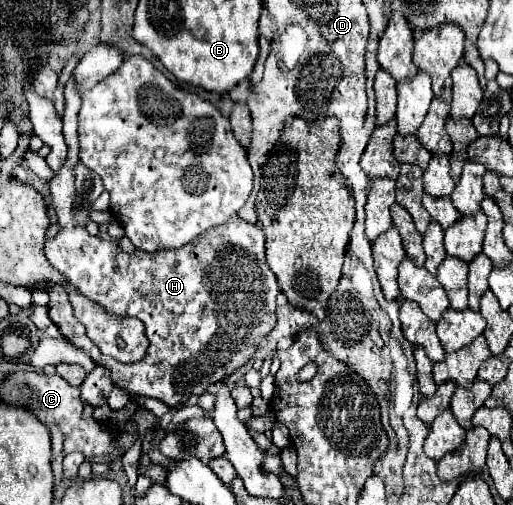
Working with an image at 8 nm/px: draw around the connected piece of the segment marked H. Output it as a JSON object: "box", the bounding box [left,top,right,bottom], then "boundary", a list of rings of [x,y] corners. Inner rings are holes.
{"box":[45,77,279,409],"boundary":[[[69,77],[65,83],[63,115],[63,135],[69,151],[63,167],[49,181],[61,231],[55,239],[47,239],[45,255],[51,265],[91,301],[99,303],[113,315],[141,319],[149,339],[149,349],[141,361],[131,365],[103,355],[87,337],[85,327],[73,317],[63,285],[55,285],[49,291],[49,317],[75,347],[85,351],[97,365],[111,371],[111,379],[117,387],[131,395],[153,397],[179,409],[189,397],[205,393],[209,385],[245,365],[275,327],[275,297],[279,287],[265,261],[265,235],[257,225],[233,217],[229,223],[205,231],[199,239],[193,239],[179,249],[153,253],[139,249],[135,253],[125,253],[117,241],[91,237],[83,227],[77,227],[71,217],[75,199],[73,169],[75,163],[79,163],[79,109],[81,93],[79,87],[75,87],[75,79]]]}

